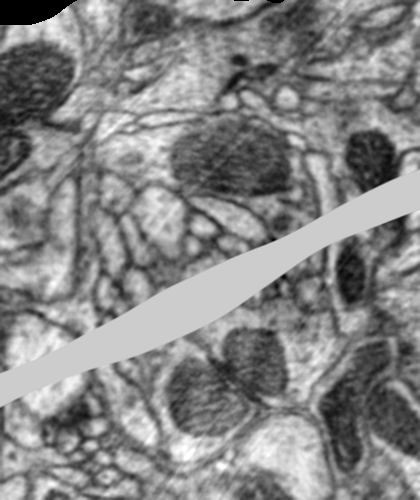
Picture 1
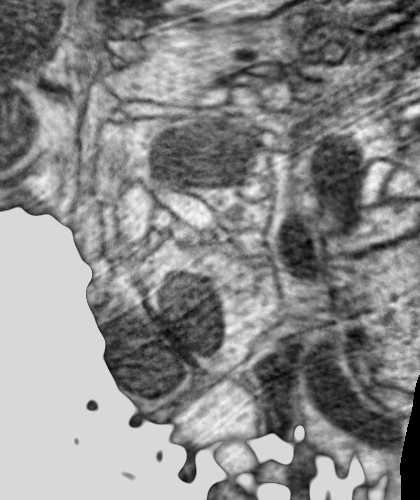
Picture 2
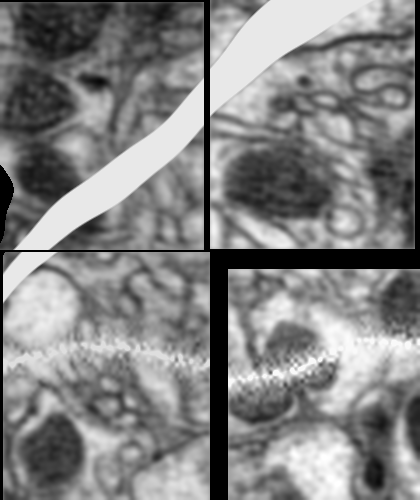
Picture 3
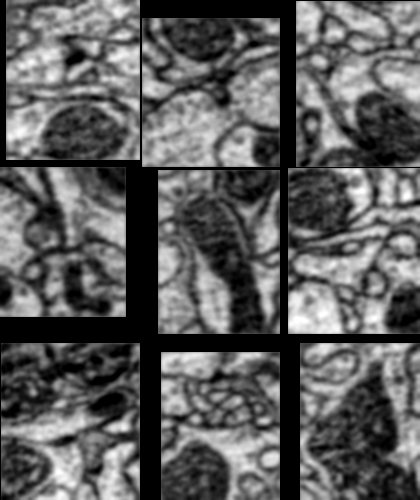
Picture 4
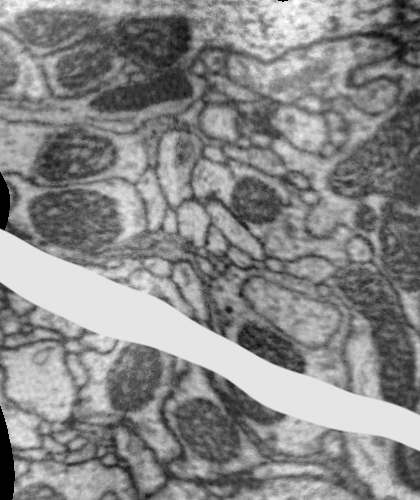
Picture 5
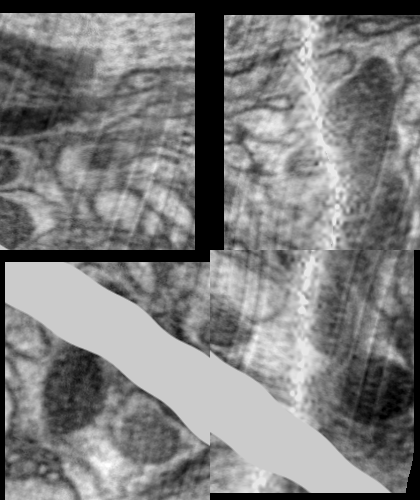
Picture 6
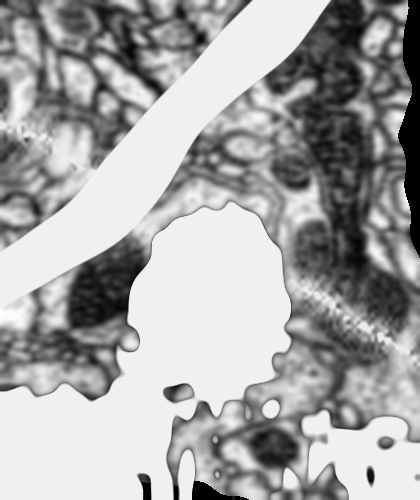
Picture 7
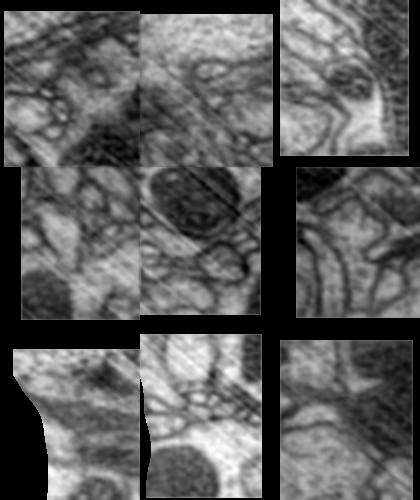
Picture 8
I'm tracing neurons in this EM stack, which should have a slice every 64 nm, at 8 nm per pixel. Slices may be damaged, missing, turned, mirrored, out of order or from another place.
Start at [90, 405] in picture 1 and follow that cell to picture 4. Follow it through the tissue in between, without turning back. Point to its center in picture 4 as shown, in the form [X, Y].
[352, 321]

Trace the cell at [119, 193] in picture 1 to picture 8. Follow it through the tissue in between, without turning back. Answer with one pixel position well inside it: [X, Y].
[162, 144]

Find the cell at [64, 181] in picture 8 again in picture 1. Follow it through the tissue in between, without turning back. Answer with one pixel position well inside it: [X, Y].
[162, 217]

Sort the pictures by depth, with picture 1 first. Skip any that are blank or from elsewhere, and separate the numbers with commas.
1, 2, 3, 4, 5, 6, 7, 8

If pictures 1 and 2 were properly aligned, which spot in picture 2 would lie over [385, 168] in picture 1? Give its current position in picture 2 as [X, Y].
[348, 174]

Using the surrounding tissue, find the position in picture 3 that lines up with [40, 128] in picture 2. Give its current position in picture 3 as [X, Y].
[73, 109]

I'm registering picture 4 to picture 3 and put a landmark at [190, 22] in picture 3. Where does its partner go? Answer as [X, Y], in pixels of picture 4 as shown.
[14, 22]

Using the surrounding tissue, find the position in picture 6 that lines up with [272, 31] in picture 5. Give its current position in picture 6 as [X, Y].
[240, 45]

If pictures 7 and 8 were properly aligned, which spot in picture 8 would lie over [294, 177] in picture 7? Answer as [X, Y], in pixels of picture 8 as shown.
[356, 91]

